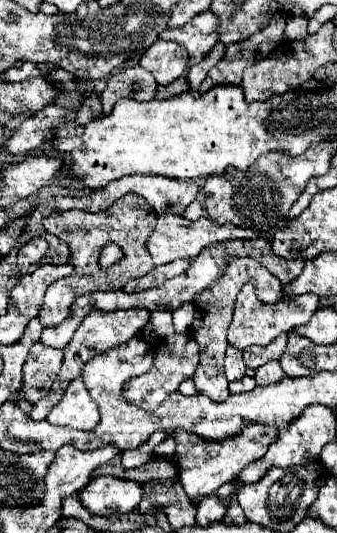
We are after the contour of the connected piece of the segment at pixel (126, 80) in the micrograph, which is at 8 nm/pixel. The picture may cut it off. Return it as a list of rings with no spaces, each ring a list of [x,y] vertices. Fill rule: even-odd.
[[[127,68],[107,80],[105,90],[101,92],[103,114],[109,114],[117,100],[135,98],[135,100],[151,100],[155,98],[157,82],[151,74],[141,68]]]

